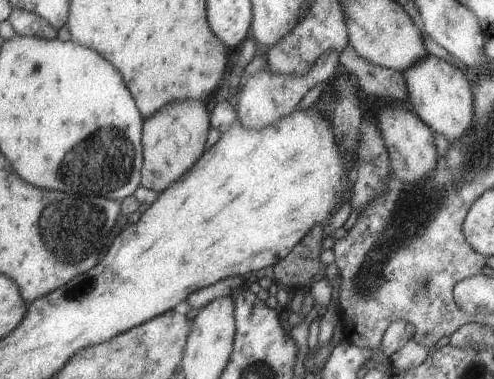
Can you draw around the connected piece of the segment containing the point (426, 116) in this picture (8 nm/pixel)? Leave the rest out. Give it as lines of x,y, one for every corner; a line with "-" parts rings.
430,54
420,59
416,65
403,73
410,97
410,108
426,123
433,133
443,135
452,145
458,141
468,129
472,129
476,121
474,113
474,87
468,83
465,72
454,67
452,63

